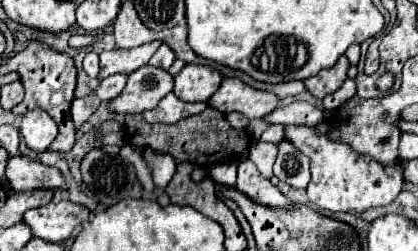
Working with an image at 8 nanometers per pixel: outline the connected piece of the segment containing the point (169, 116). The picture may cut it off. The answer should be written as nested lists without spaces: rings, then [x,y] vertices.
[[[168,93],[156,109],[144,113],[144,119],[148,123],[178,123],[180,119],[202,113],[204,109],[206,103],[184,103],[174,93]]]

